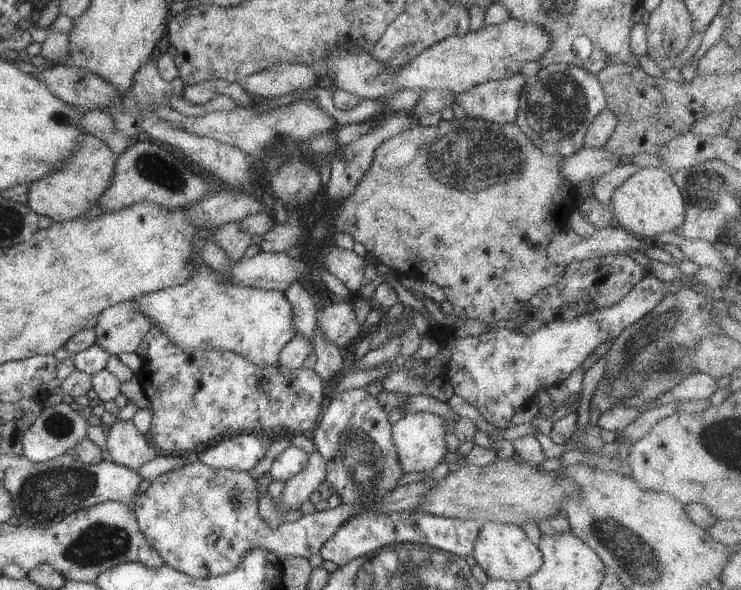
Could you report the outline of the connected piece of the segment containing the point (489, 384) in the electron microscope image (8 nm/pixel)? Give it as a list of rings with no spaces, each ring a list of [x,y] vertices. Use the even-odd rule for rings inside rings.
[[[646,273],[620,302],[598,308],[572,320],[556,319],[544,323],[530,334],[517,329],[496,329],[478,337],[452,338],[443,346],[450,350],[450,360],[444,375],[458,396],[474,406],[492,426],[505,429],[511,426],[512,416],[532,401],[535,392],[547,390],[564,382],[600,344],[614,341],[617,336],[645,314],[648,314],[668,292],[663,282]]]

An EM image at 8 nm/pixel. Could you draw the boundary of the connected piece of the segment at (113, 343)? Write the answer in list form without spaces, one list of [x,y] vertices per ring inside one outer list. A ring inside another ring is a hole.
[[[136,300],[124,301],[105,308],[98,315],[98,322],[93,328],[96,332],[96,344],[99,344],[109,354],[135,352],[140,342],[150,332],[154,322],[136,312]]]

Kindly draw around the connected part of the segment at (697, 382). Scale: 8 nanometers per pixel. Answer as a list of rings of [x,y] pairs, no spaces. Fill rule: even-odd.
[[[696,373],[682,380],[678,386],[674,386],[670,392],[659,396],[662,404],[674,401],[704,400],[710,398],[718,389],[718,379],[710,374]]]

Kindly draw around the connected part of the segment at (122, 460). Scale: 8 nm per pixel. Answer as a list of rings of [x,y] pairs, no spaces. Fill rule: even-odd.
[[[133,419],[116,420],[107,435],[107,448],[114,463],[136,471],[158,454],[148,435],[134,426]]]

